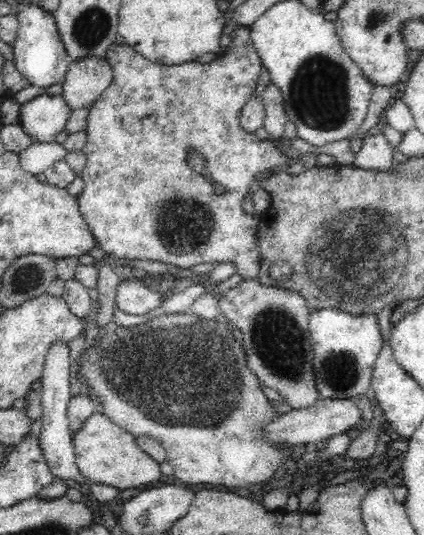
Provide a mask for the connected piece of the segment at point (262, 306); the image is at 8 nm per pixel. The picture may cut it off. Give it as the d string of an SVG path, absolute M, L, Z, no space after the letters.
M258 279L242 280L227 292L219 291L219 283L198 283L218 298L222 319L227 319L232 328L243 333L242 347L249 370L262 386L277 390L281 400L291 408L309 408L319 398L313 372L312 340L308 322L311 310L306 300L293 290L265 286Z

